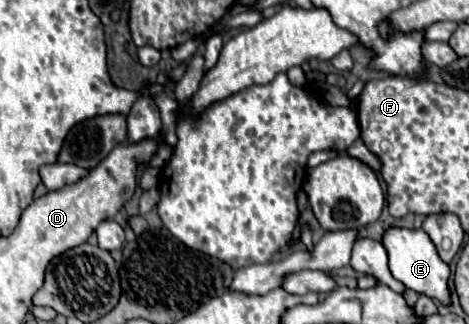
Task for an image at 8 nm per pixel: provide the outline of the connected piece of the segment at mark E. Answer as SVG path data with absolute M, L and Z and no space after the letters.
M389 228L383 236L383 246L389 254L389 270L393 278L405 284L405 288L425 294L437 300L443 306L451 306L451 292L449 292L449 266L439 258L437 248L433 246L431 238L423 230L405 230L405 228Z

